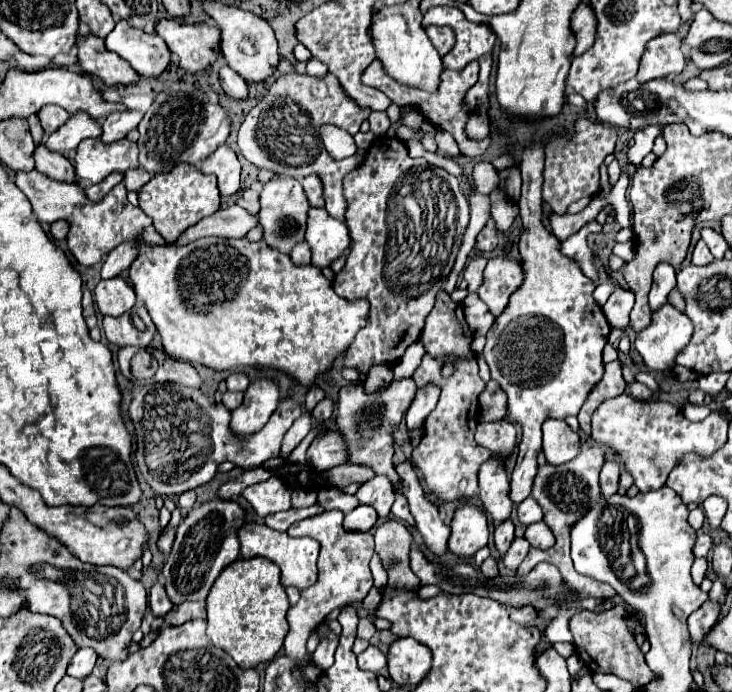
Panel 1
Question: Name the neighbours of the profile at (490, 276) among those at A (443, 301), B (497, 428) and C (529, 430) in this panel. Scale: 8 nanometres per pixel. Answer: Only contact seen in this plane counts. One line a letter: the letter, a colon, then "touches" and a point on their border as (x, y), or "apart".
A: apart
B: apart
C: touches (514, 290)

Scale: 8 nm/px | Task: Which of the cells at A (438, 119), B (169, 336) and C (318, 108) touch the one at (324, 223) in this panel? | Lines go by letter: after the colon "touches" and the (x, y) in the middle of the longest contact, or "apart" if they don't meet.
A: apart
B: touches (315, 266)
C: touches (332, 216)

